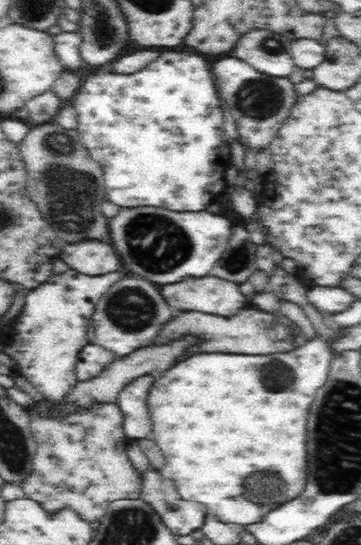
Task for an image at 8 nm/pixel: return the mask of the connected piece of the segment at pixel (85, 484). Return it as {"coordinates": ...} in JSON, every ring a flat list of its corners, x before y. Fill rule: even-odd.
{"coordinates":[[117,404,94,406,91,410,59,420,32,416,31,430,36,440,37,453,33,459,34,471,22,485,26,498,37,501,50,512,70,509,89,524,101,523,113,501,138,499,141,476,126,455,128,437,123,428,122,412]]}

